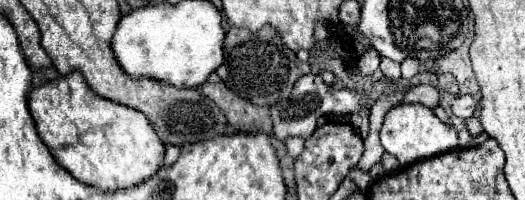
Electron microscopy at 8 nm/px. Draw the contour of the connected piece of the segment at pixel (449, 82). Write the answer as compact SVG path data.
M440 74L438 76L438 84L440 84L440 88L444 90L444 92L450 92L450 94L458 94L458 82L456 82L456 78L452 76L452 74Z

